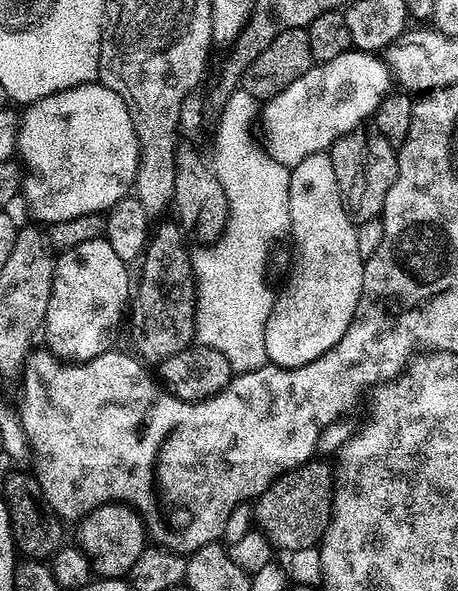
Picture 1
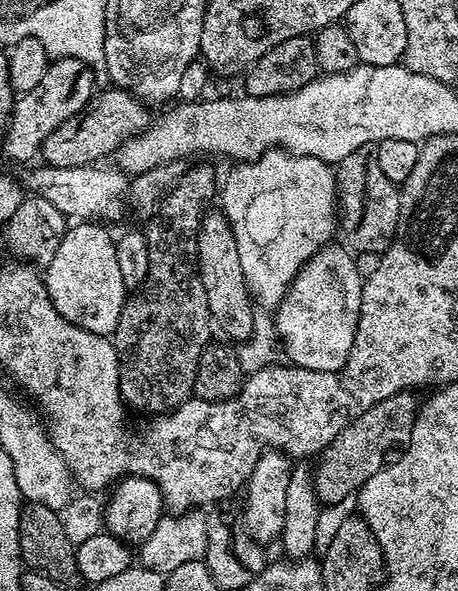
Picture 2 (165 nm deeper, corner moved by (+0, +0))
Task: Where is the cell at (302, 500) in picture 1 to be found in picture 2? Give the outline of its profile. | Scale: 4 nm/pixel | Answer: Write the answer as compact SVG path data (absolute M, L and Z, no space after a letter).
M411 391L399 392L375 404L366 414L350 422L350 426L320 453L315 461L312 486L321 505L351 501L362 485L385 467L389 457L407 445L418 411L418 400L412 396L415 395Z

